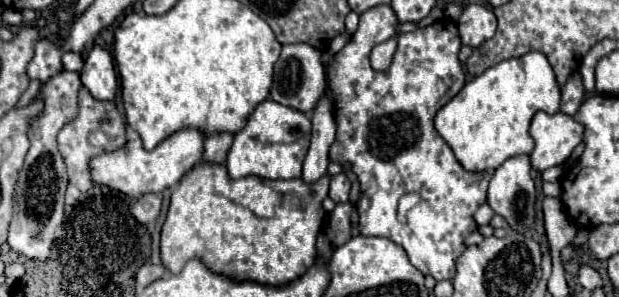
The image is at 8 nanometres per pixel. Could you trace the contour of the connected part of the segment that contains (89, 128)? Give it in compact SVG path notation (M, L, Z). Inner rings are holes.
M86 87L80 89L80 111L72 123L68 123L60 133L58 133L58 147L60 155L68 167L68 177L70 183L74 183L80 191L88 191L94 187L92 177L90 177L90 161L98 155L110 153L120 149L126 143L126 125L124 119L120 117L118 109L110 101L98 101L90 95Z

